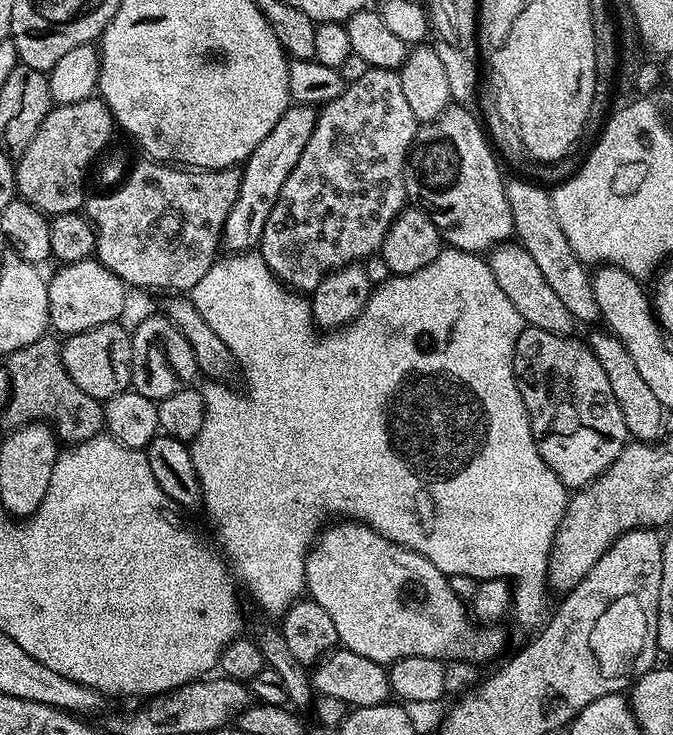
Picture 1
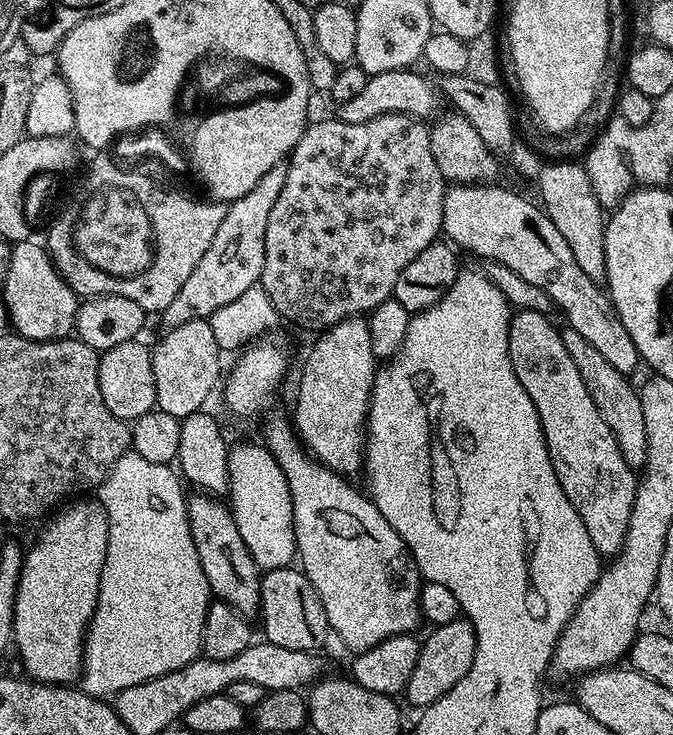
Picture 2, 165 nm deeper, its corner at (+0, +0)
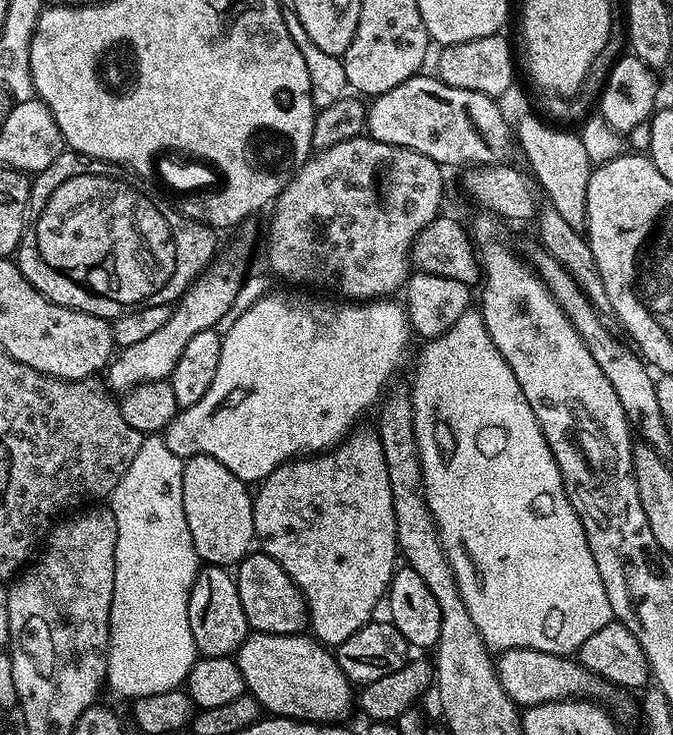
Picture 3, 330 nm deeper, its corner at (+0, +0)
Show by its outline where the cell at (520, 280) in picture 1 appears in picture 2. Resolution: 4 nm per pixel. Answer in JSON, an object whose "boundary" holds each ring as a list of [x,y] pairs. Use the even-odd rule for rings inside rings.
{"boundary":[[[565,327],[562,335],[566,354],[574,358],[574,366],[578,366],[578,374],[582,374],[582,382],[586,382],[590,398],[594,398],[594,406],[598,406],[598,414],[602,414],[602,422],[610,426],[610,434],[614,434],[614,442],[618,442],[622,458],[626,458],[626,462],[634,470],[643,469],[646,463],[646,422],[642,415],[642,402],[637,385],[632,385],[632,380],[616,370],[597,347],[582,338],[582,334]]]}

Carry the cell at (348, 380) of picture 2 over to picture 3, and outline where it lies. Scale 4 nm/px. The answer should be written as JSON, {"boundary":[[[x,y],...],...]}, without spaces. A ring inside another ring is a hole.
{"boundary":[[[365,426],[357,427],[345,436],[344,441],[335,448],[325,451],[323,454],[308,454],[303,458],[287,460],[282,466],[278,466],[264,480],[259,481],[252,498],[252,513],[254,514],[254,530],[258,541],[259,551],[274,558],[290,579],[297,586],[297,590],[304,596],[307,604],[307,627],[311,635],[325,646],[335,646],[346,642],[350,634],[362,630],[377,615],[376,607],[381,607],[382,601],[387,597],[388,588],[392,584],[392,575],[398,567],[398,530],[394,518],[394,498],[390,494],[390,470],[386,466],[386,457],[382,455],[382,442],[379,431],[372,432]]]}

